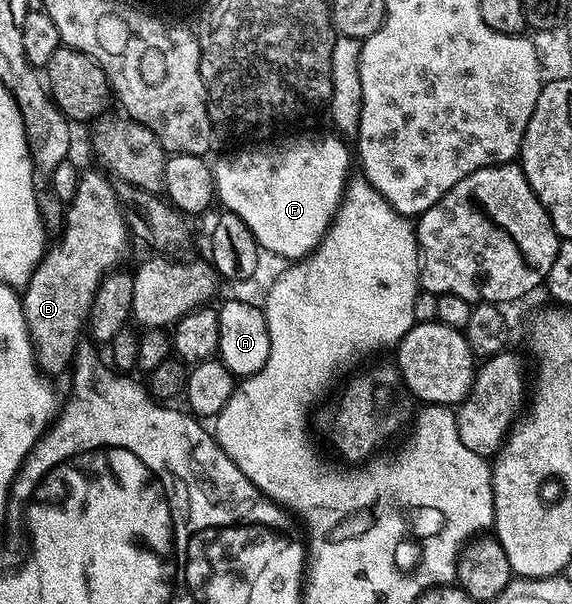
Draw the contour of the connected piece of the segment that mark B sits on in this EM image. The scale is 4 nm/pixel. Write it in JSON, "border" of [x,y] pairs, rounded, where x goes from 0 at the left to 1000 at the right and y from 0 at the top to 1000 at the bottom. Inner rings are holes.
{"border":[[[154,281],[142,290],[136,315],[117,339],[112,382],[96,399],[98,411],[86,409],[79,416],[75,430],[45,465],[49,478],[42,490],[38,483],[52,583],[61,608],[77,609],[84,623],[121,614],[133,588],[133,565],[143,556],[140,515],[159,512],[177,464],[201,439],[196,435],[206,424],[206,412],[220,397],[213,339],[196,318],[191,300],[164,286]]]}

